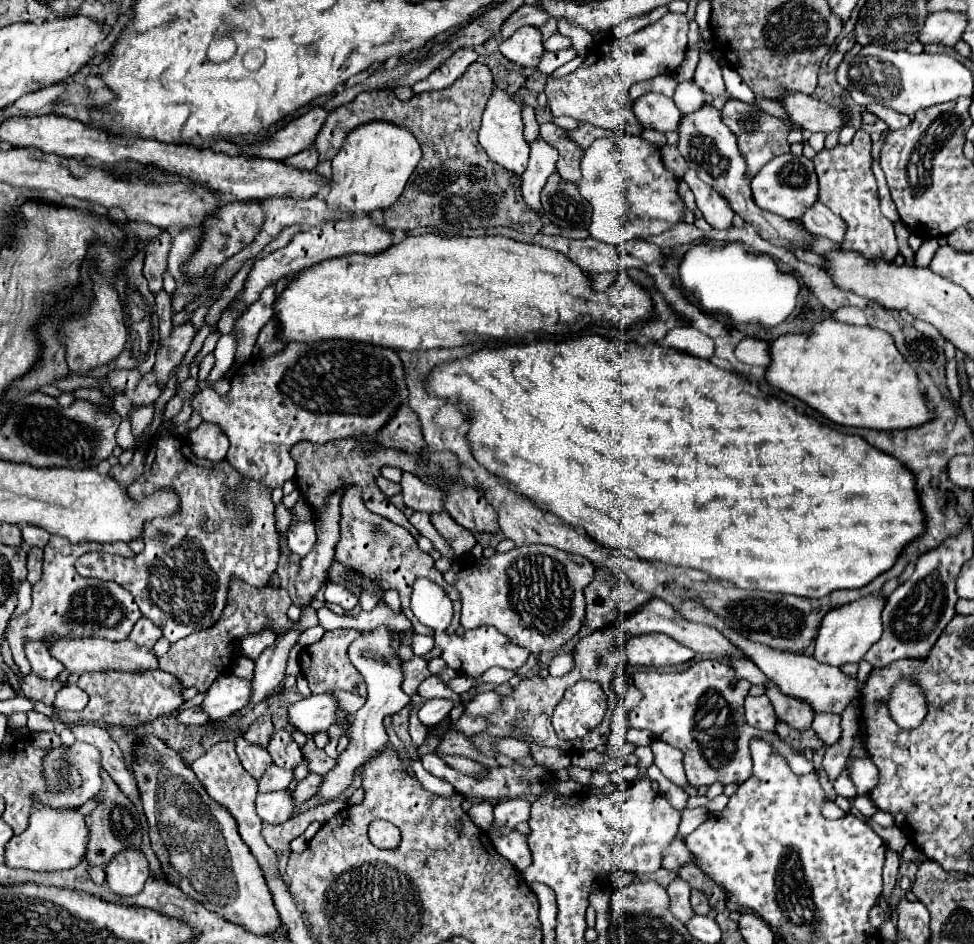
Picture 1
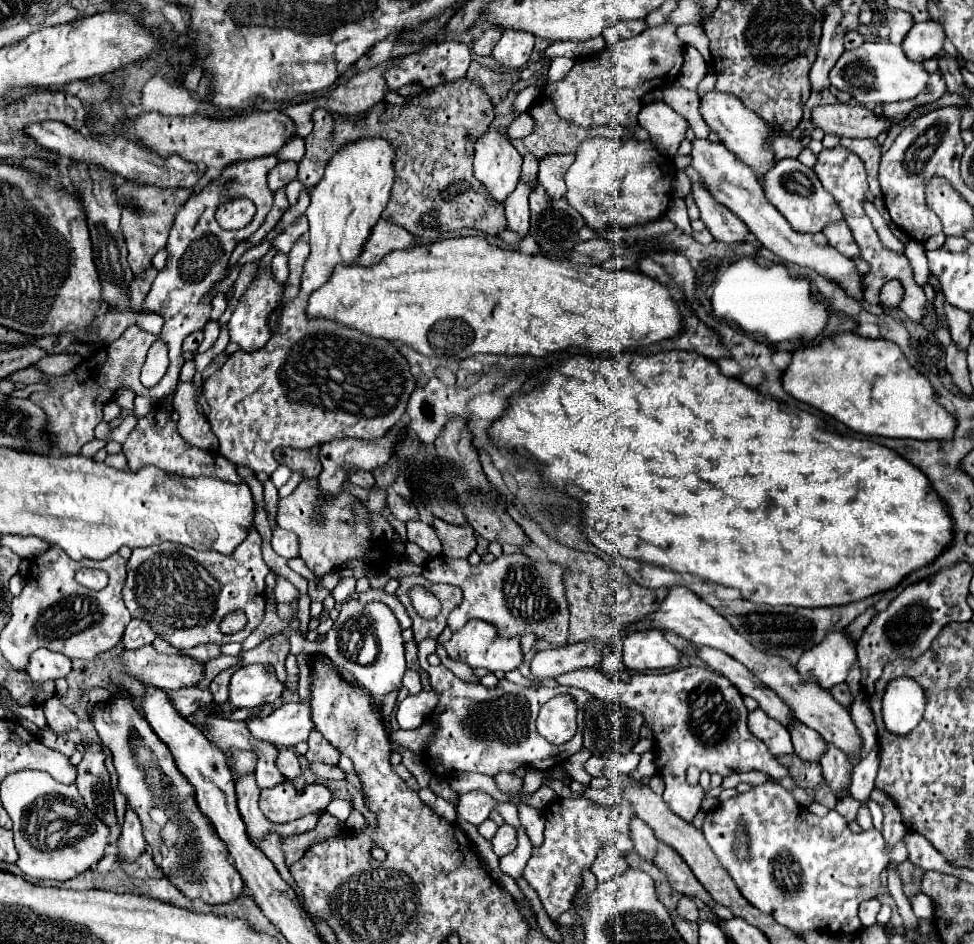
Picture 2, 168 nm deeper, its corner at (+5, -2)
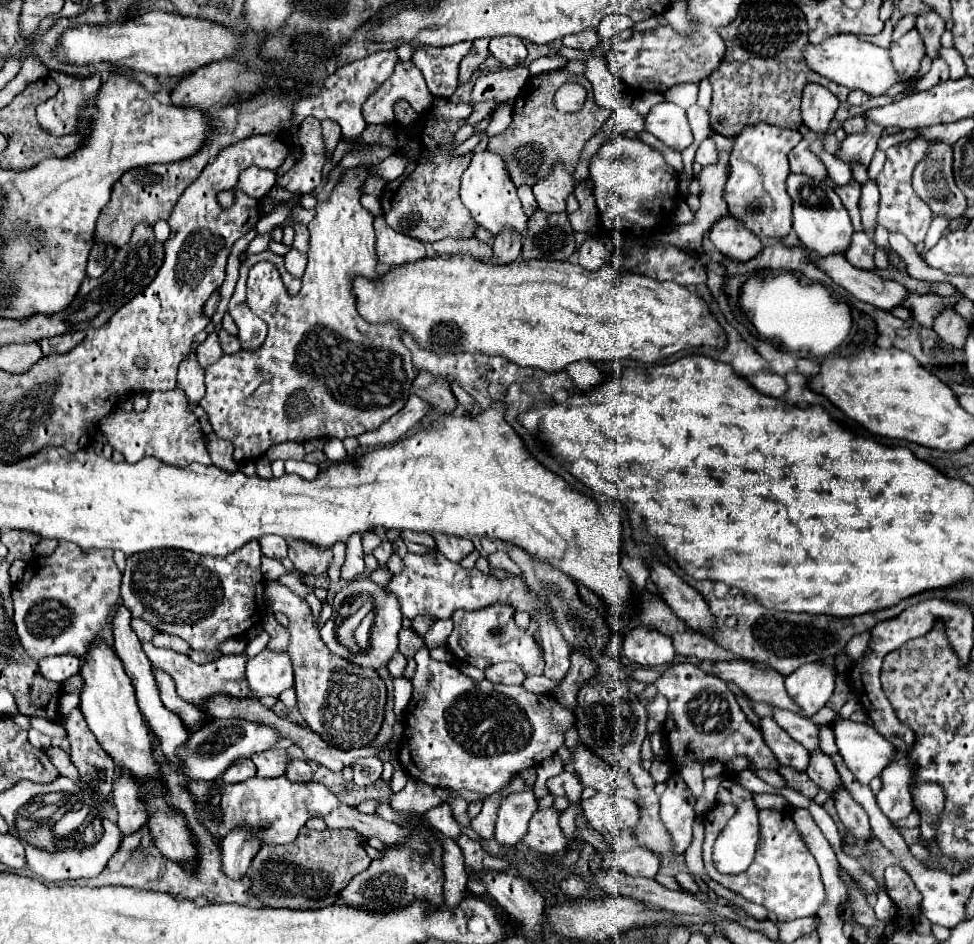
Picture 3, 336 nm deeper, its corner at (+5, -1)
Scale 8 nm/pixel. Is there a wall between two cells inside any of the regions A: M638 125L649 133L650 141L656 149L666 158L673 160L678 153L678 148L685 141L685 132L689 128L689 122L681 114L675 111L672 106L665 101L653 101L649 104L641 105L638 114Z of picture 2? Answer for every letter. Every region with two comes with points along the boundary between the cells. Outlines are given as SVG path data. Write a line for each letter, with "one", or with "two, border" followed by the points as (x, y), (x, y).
A: one

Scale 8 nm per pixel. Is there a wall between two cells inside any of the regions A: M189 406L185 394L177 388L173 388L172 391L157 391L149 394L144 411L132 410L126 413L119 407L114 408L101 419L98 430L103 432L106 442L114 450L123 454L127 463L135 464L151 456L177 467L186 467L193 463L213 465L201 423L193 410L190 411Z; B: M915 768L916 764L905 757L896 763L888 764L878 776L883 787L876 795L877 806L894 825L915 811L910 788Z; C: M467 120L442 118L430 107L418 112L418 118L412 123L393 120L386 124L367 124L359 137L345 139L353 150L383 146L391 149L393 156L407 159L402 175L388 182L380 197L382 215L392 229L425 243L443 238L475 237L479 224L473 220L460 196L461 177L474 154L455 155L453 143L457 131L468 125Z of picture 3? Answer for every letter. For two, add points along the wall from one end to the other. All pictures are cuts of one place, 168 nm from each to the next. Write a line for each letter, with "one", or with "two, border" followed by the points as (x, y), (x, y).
A: one
B: one
C: one

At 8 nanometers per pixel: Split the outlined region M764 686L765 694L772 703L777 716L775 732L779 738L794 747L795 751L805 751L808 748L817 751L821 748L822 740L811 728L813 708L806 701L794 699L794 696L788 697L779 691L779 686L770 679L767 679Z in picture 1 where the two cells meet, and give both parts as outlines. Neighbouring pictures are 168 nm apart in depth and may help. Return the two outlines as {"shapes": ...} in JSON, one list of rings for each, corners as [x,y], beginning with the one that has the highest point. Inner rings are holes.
{"shapes":[[[[767,679],[764,686],[765,694],[772,703],[777,719],[784,720],[795,731],[805,731],[811,728],[814,711],[806,701],[794,699],[794,696],[788,697],[779,691],[779,686],[770,679]]],[[[777,719],[775,732],[777,732],[779,738],[794,747],[795,751],[805,751],[808,748],[817,751],[823,746],[822,740],[819,739],[813,728],[807,728],[805,731],[795,731],[794,728],[790,727],[790,724]]]]}

